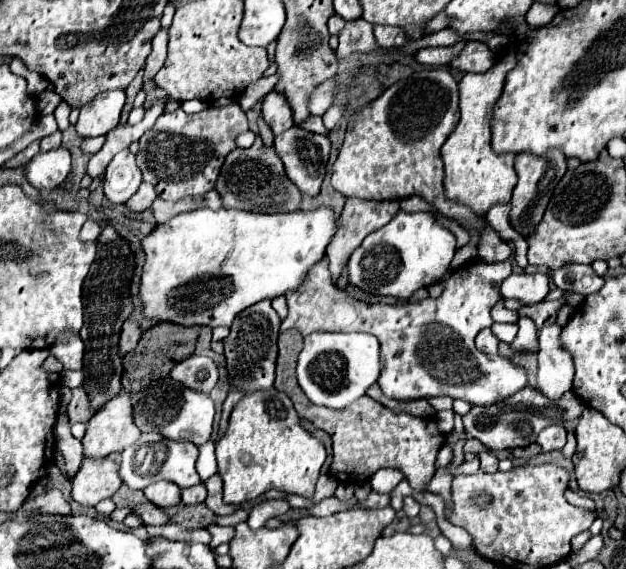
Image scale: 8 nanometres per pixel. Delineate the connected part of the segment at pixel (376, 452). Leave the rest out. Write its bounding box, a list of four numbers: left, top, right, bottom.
[276,330,444,490]

